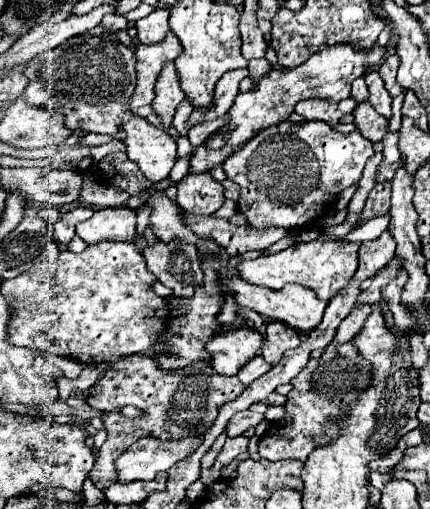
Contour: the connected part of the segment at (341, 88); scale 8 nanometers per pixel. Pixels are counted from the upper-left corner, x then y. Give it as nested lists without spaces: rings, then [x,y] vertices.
[[[342,43],[336,47],[326,47],[322,51],[318,51],[318,55],[312,55],[306,63],[302,63],[300,67],[296,67],[294,71],[270,71],[268,75],[264,75],[258,83],[256,91],[248,91],[248,93],[240,93],[234,101],[234,105],[230,107],[230,121],[226,127],[228,135],[226,135],[226,145],[220,151],[208,151],[206,143],[202,143],[192,161],[190,161],[190,173],[204,173],[210,171],[216,163],[224,163],[232,151],[246,143],[248,139],[252,139],[258,131],[282,123],[288,119],[288,115],[294,111],[294,105],[298,101],[304,99],[330,99],[332,103],[344,101],[350,97],[350,83],[352,77],[358,79],[362,75],[366,75],[368,69],[374,69],[376,65],[382,63],[382,57],[386,53],[388,45],[382,47],[378,43],[374,43],[368,51],[364,51],[362,47],[350,45],[350,43]]]

